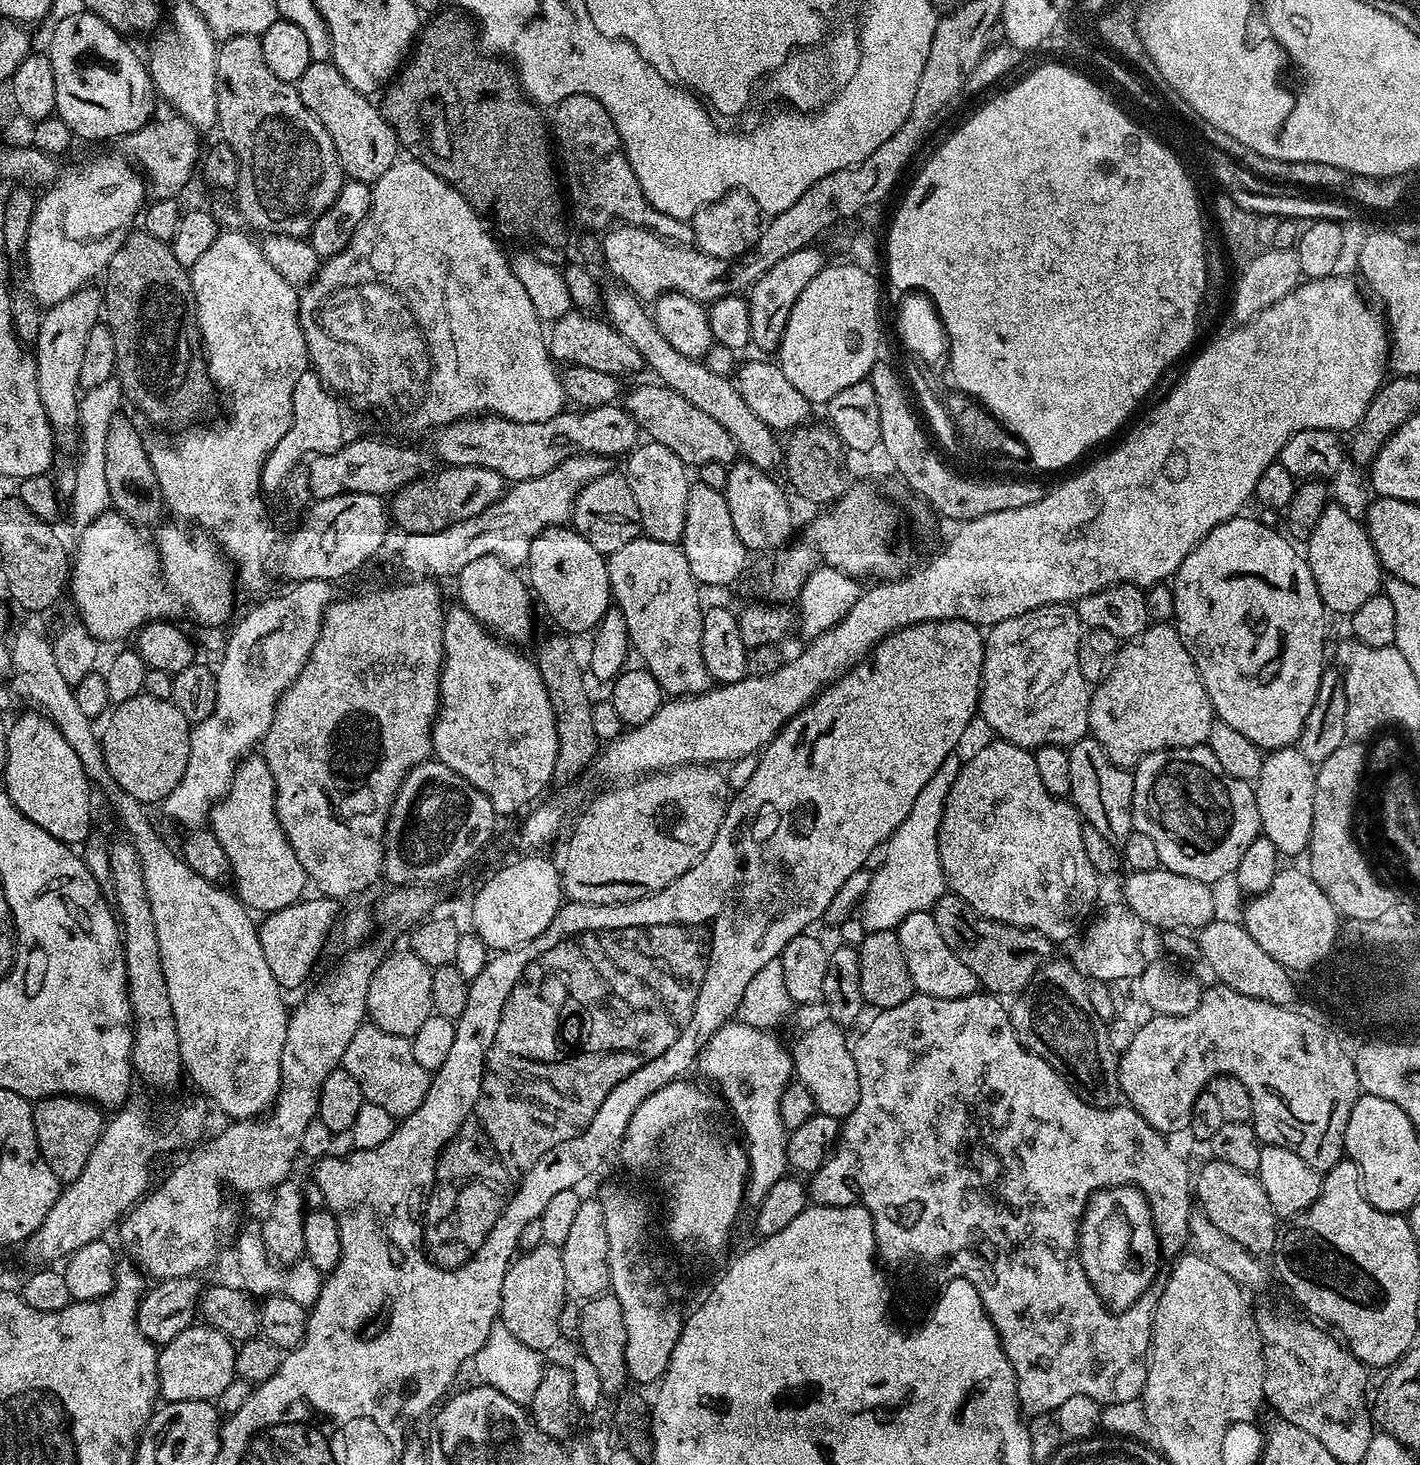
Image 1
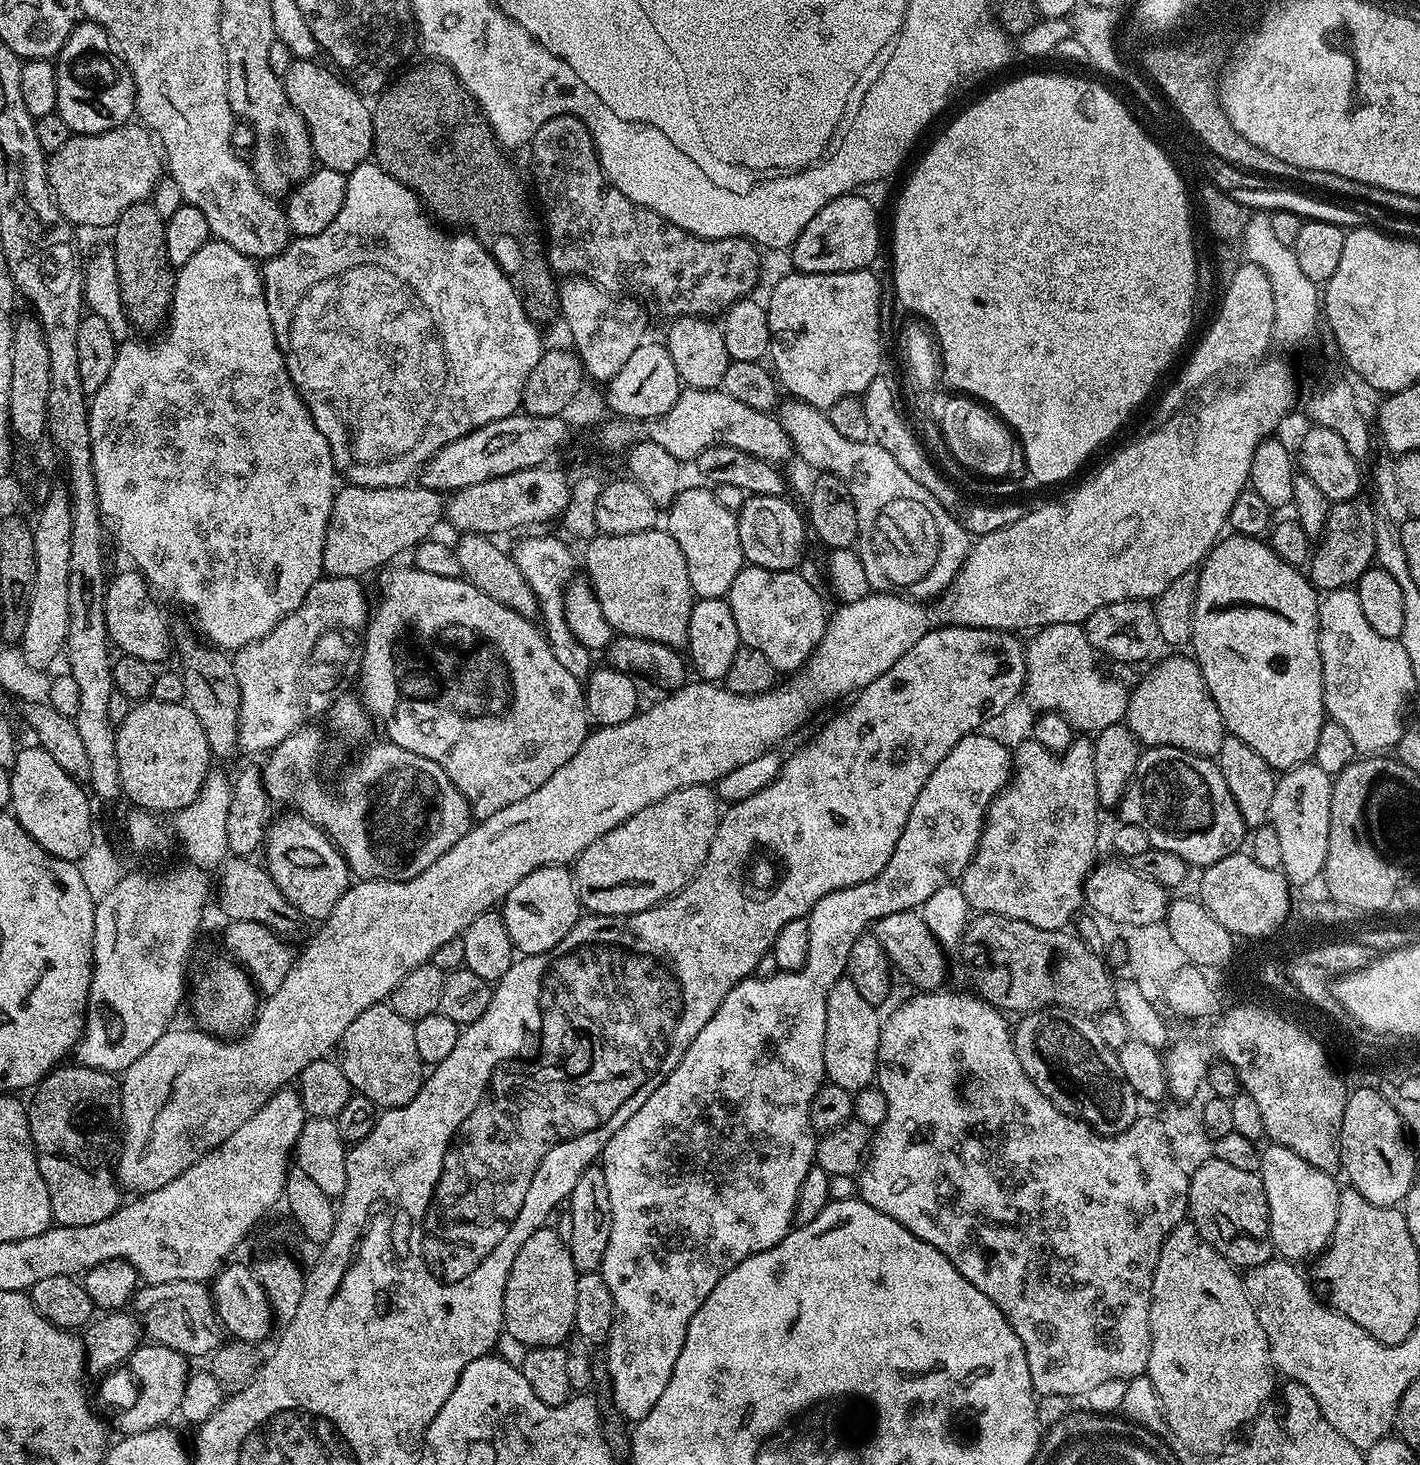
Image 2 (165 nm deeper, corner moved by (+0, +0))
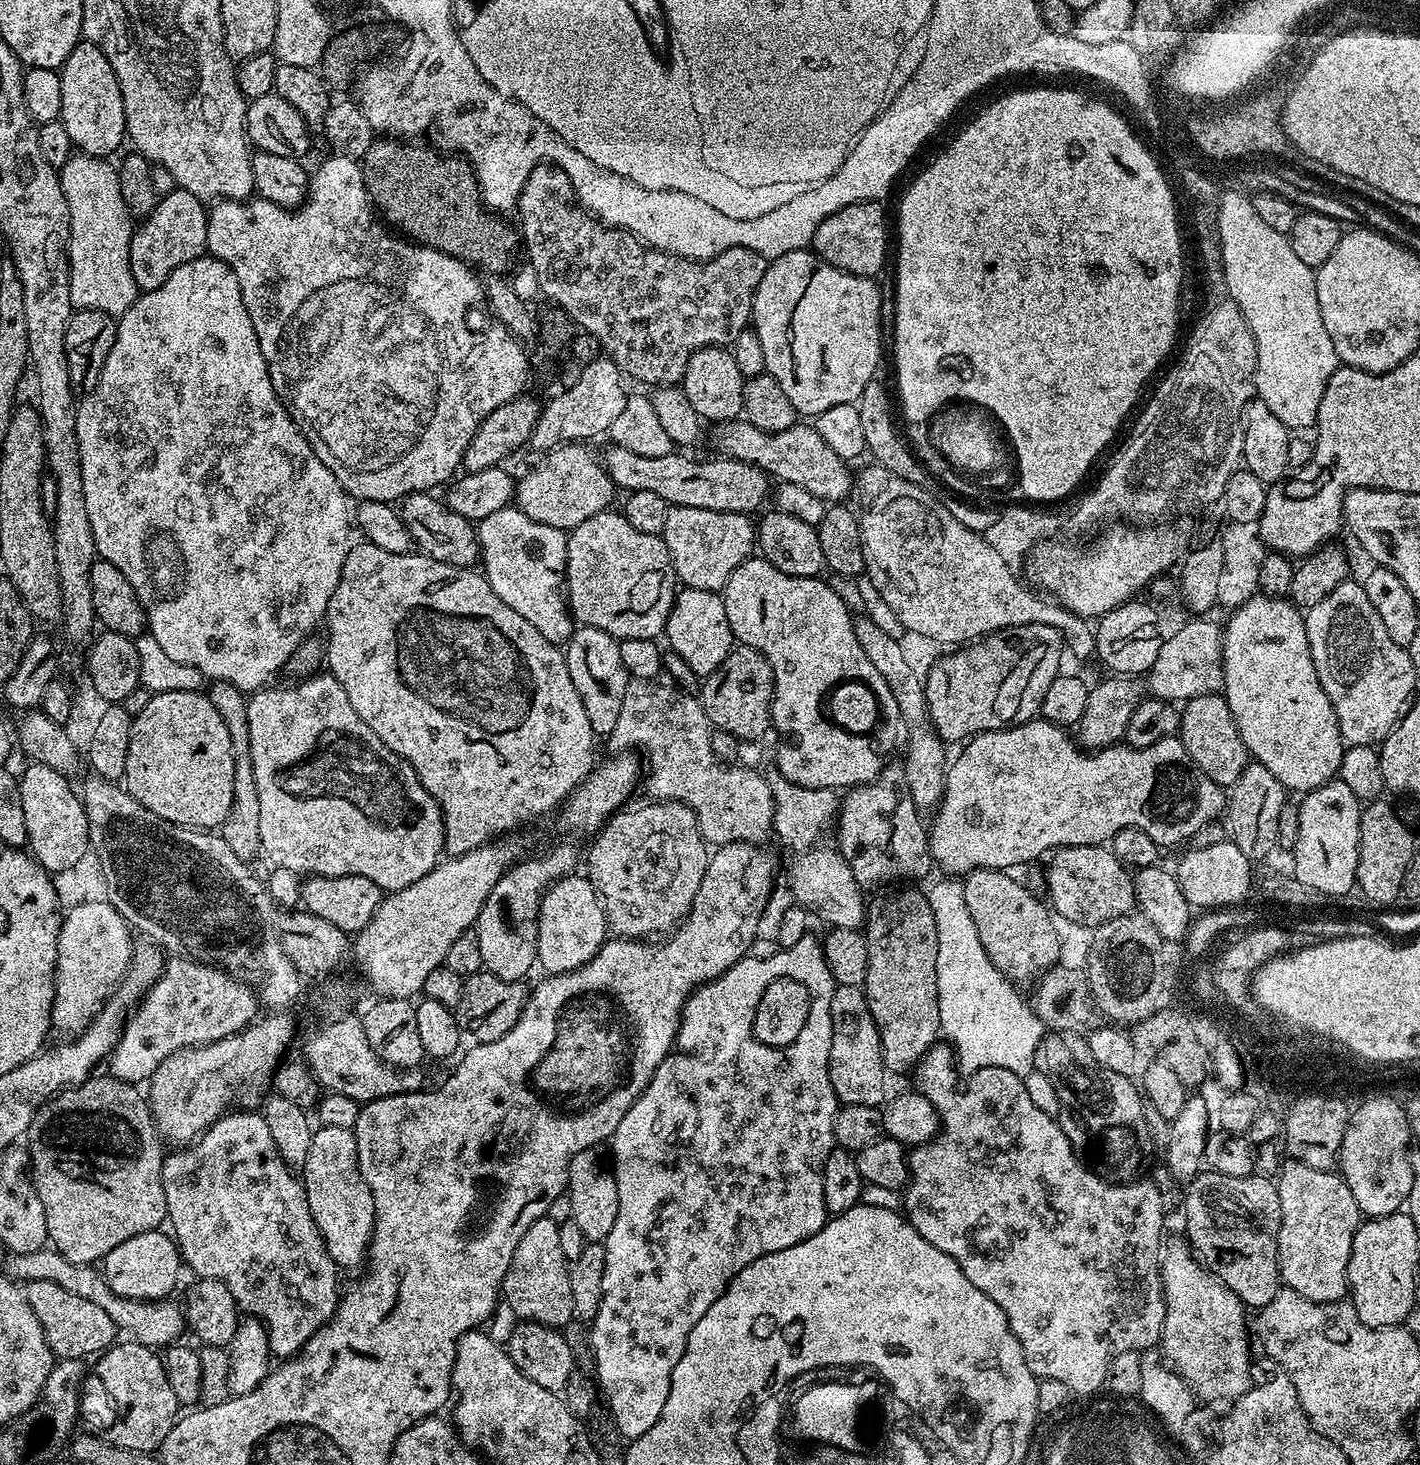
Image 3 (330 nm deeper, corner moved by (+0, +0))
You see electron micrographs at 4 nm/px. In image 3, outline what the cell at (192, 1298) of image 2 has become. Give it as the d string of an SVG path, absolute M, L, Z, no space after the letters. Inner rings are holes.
M45 1246L39 1248L37 1252L30 1254L18 1254L13 1252L5 1255L3 1271L7 1273L13 1281L27 1282L54 1282L56 1286L62 1286L64 1290L70 1290L70 1294L78 1294L78 1298L86 1298L94 1302L94 1306L106 1310L110 1318L116 1324L121 1333L129 1332L131 1339L138 1344L145 1344L147 1348L163 1350L179 1341L180 1335L185 1335L186 1321L184 1319L184 1309L179 1303L171 1304L171 1299L162 1300L135 1300L134 1298L124 1298L114 1294L106 1282L103 1271L99 1267L91 1264L79 1264L70 1262L70 1258L62 1258L55 1248Z

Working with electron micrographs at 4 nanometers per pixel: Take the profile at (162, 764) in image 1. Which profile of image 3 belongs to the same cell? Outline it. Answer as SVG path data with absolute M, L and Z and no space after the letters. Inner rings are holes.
M200 690L157 692L150 698L146 710L132 721L130 751L126 754L122 784L135 800L146 806L146 810L154 810L154 814L158 814L158 818L166 818L166 822L174 822L183 828L216 830L226 822L234 802L235 765L230 730L207 694Z

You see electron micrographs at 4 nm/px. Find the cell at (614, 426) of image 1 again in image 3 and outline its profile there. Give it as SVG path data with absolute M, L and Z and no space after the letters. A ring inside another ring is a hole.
M737 418L717 423L713 428L716 429L712 432L712 444L721 457L750 462L767 472L769 477L802 486L825 502L847 501L848 492L850 496L853 491L854 472L848 469L851 468L849 461L838 458L838 454L822 442L822 434L818 434L811 423L797 422L790 430L763 432L749 420Z

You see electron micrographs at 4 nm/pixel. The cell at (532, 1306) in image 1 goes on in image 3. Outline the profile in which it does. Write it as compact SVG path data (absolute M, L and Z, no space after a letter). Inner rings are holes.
M546 1215L538 1218L538 1222L522 1234L522 1242L518 1242L514 1258L510 1258L510 1270L506 1270L502 1300L513 1307L514 1314L521 1321L563 1329L564 1324L573 1322L575 1308L570 1286L570 1263L562 1252L559 1228L560 1225Z

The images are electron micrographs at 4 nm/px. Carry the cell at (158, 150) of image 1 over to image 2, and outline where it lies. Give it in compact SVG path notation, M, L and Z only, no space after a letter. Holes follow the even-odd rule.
M129 122L114 130L99 132L97 135L73 133L62 149L51 153L47 159L47 180L59 212L74 226L90 228L113 227L117 218L132 205L145 203L155 190L164 174L164 162L158 153L155 137L136 122Z

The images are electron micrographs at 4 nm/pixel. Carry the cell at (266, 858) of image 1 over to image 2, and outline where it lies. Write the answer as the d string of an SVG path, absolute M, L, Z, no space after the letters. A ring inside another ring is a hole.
M289 811L281 820L275 820L267 825L262 845L262 860L270 878L274 878L278 890L286 894L301 917L323 922L350 886L350 869L344 855L317 824L300 813Z

